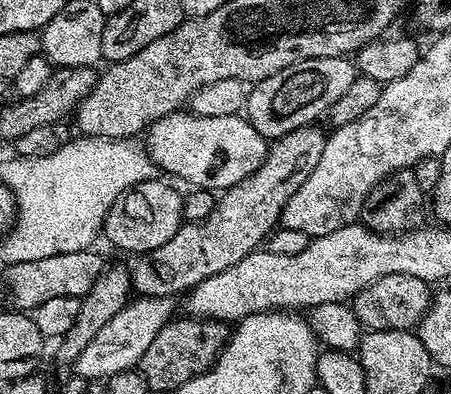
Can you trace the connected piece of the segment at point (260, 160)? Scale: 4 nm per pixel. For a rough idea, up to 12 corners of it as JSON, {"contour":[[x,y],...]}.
{"contour":[[170,112],[146,129],[161,173],[223,190],[270,144],[243,115]]}

